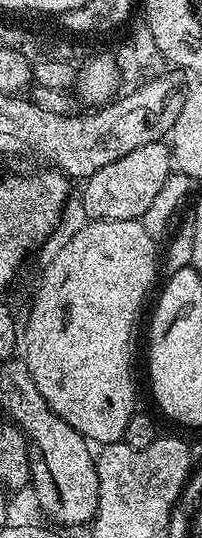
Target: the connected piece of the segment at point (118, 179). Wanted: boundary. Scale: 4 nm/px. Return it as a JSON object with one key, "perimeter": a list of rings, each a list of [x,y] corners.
{"perimeter":[[[151,142],[151,146],[139,146],[139,150],[131,150],[131,154],[107,162],[103,170],[95,170],[95,174],[84,181],[81,208],[89,220],[140,220],[143,214],[147,214],[151,201],[157,197],[174,168],[168,143]]]}

